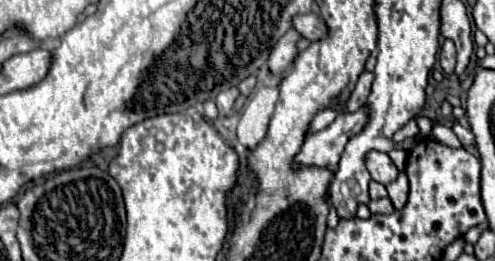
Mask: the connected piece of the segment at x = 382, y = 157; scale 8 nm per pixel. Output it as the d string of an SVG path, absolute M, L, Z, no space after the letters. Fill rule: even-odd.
M370 152L366 158L366 166L368 166L372 178L384 186L388 186L390 182L394 182L398 178L398 168L390 160L390 156L384 152Z

